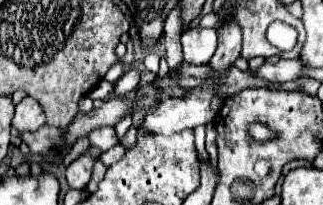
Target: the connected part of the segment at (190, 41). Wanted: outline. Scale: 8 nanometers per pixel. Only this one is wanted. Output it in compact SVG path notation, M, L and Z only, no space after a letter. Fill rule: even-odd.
M191 25L181 33L181 45L185 63L207 65L217 49L217 31Z

